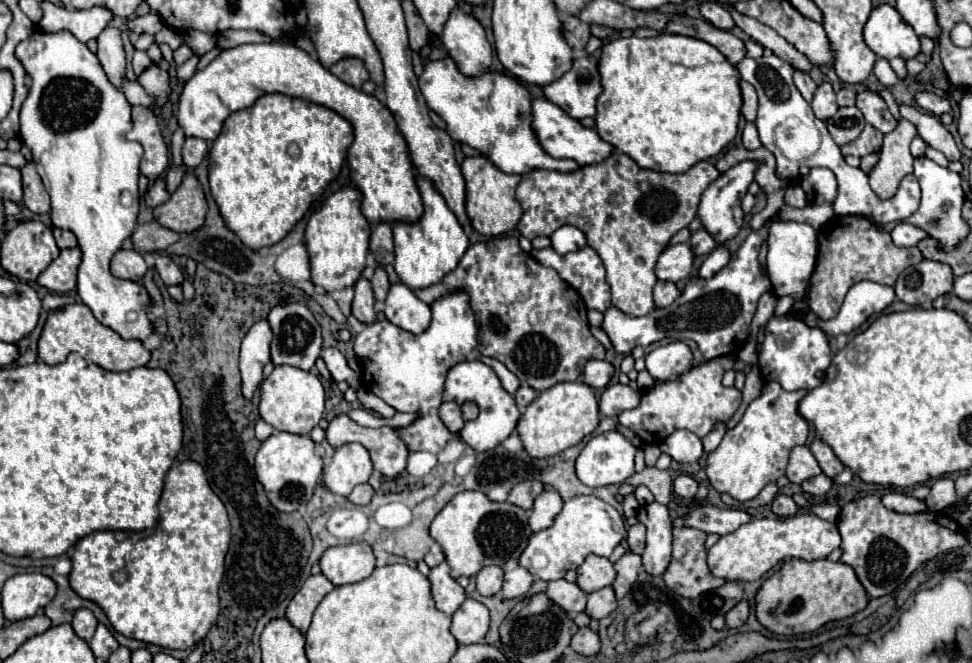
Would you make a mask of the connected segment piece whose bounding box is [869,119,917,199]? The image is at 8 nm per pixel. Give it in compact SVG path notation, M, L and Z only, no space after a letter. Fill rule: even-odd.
M901 119L899 125L883 137L879 163L869 173L869 185L881 199L893 197L901 179L913 171L913 155L909 153L909 143L915 135L917 129L909 121Z

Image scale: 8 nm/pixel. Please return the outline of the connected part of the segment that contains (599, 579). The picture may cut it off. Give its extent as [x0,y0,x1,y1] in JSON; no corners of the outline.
[577,555,615,593]

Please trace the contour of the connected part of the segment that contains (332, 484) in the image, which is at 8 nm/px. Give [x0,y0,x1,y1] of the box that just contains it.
[321,443,373,497]

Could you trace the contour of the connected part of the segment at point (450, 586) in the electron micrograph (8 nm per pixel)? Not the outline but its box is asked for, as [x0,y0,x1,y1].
[427,561,465,615]

